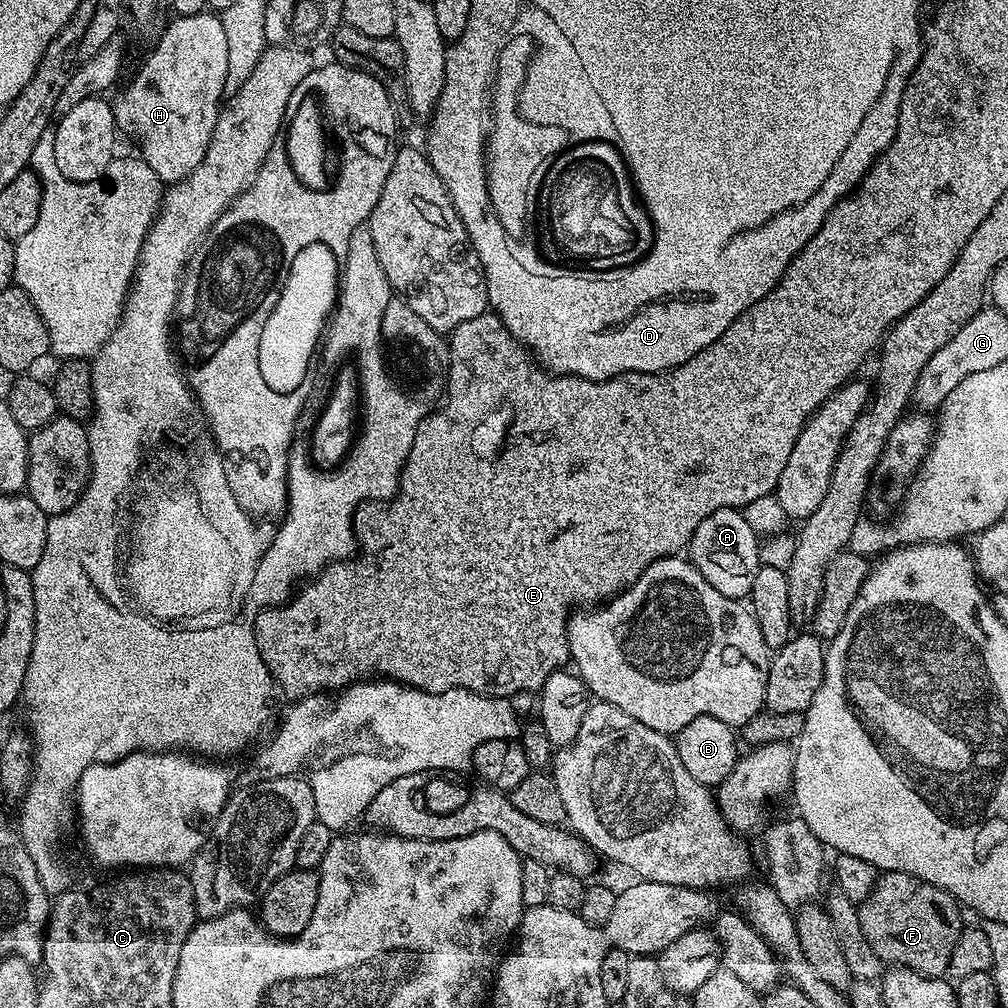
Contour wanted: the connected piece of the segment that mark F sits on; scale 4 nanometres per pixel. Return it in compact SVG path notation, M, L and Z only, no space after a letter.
M886 872L858 907L862 934L866 934L881 960L923 976L943 977L948 972L950 954L954 954L954 942L958 942L962 927L961 905L949 892L914 878L914 874Z

